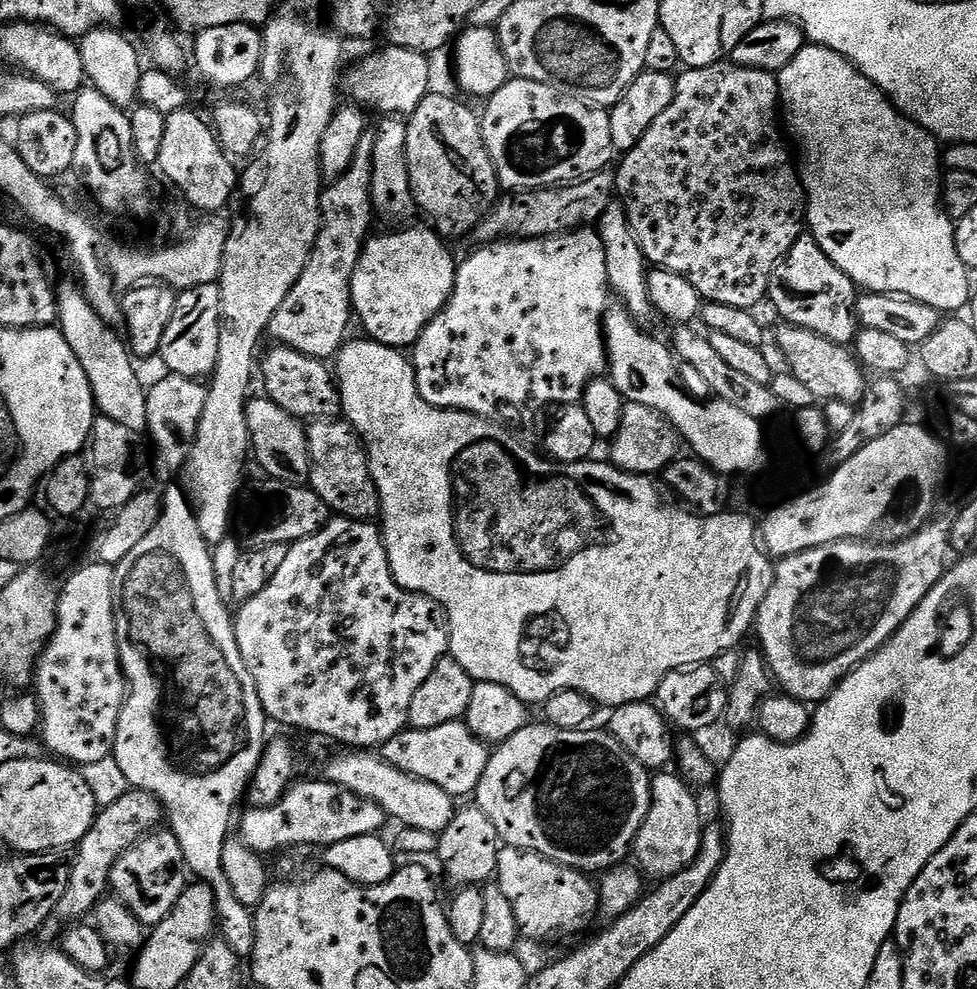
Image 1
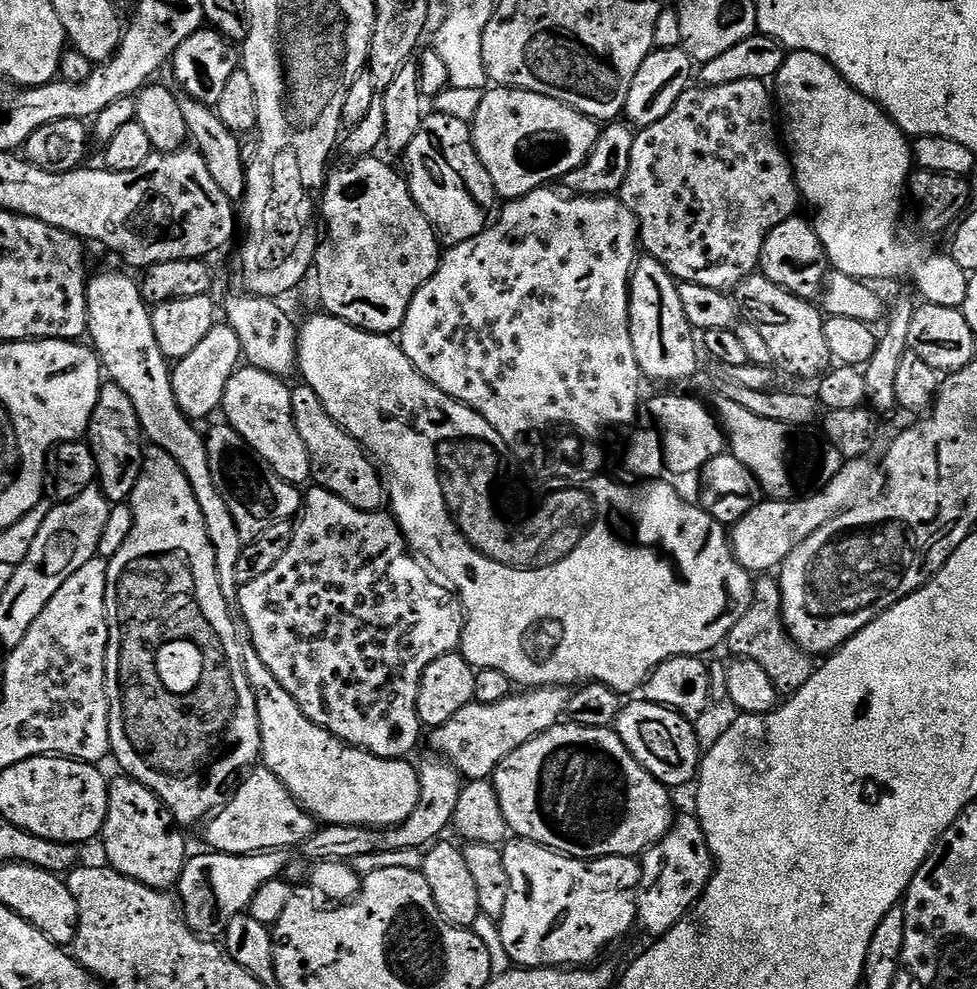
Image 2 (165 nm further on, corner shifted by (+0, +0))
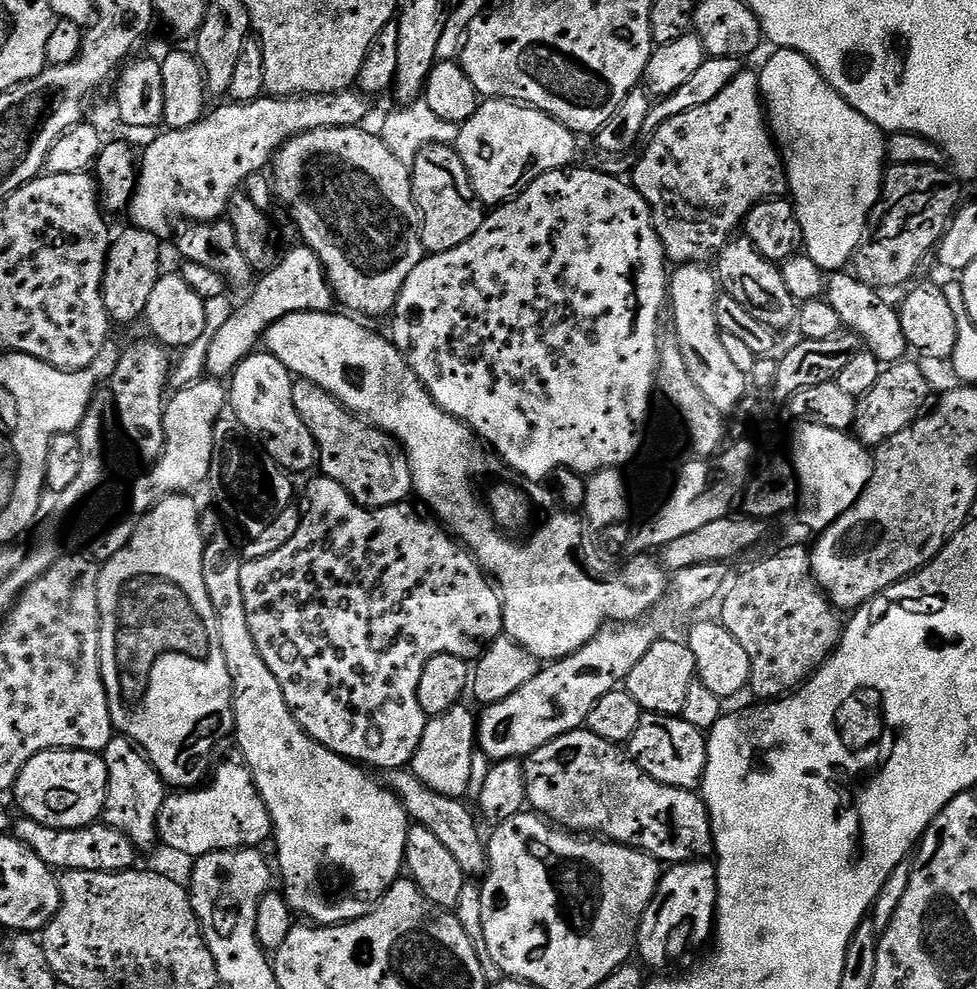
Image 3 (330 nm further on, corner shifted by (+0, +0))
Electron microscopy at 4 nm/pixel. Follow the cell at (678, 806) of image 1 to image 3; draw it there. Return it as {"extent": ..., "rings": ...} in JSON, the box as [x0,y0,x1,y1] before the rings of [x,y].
{"extent":[635,859,718,968],"rings":[[[711,859],[673,864],[661,875],[660,885],[646,906],[646,914],[636,931],[635,951],[652,968],[668,968],[692,956],[714,936],[718,882]]]}

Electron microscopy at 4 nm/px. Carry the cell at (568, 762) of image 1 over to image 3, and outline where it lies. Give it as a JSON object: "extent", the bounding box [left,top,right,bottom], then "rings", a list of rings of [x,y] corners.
{"extent":[523,730,713,866],"rings":[[[587,730],[562,734],[554,738],[554,742],[534,750],[534,754],[523,761],[523,766],[527,803],[531,811],[565,832],[591,834],[614,844],[625,844],[627,848],[650,854],[668,866],[713,855],[712,818],[708,815],[703,795],[687,788],[666,786],[650,778],[650,774],[640,769],[621,745],[606,742],[598,738],[598,734]]]}

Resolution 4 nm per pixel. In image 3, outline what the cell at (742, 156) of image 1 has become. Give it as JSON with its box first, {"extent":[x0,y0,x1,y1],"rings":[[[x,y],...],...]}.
{"extent":[630,70,789,265],"rings":[[[742,70],[718,98],[706,102],[706,106],[686,110],[686,114],[678,114],[678,118],[670,118],[655,128],[651,136],[652,141],[643,145],[640,161],[631,169],[630,183],[652,207],[652,223],[656,225],[665,257],[676,260],[677,265],[708,262],[711,256],[713,259],[737,235],[753,206],[789,195],[788,172],[766,119],[760,78],[755,71]]]}

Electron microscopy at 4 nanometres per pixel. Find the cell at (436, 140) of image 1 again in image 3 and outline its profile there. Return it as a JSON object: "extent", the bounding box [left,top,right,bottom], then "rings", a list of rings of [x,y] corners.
{"extent":[410,144,485,253],"rings":[[[431,144],[416,155],[416,161],[410,165],[412,174],[412,196],[416,200],[420,229],[420,240],[424,243],[425,253],[454,250],[454,246],[462,246],[474,233],[484,225],[485,205],[480,203],[476,191],[472,189],[472,179],[468,176],[462,158],[455,147],[446,144]]]}

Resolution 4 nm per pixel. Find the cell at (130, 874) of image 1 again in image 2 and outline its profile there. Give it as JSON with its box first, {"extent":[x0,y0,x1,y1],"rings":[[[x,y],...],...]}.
{"extent":[102,774,190,889],"rings":[[[120,774],[116,781],[111,781],[108,813],[102,833],[107,867],[151,888],[175,889],[180,883],[184,862],[190,855],[190,849],[184,845],[184,836],[179,831],[183,832],[168,807],[149,788],[142,786],[142,782],[127,774]]]}

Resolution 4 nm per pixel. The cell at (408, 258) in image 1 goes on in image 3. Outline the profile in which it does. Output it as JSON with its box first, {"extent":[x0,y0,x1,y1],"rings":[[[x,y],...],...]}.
{"extent":[270,127,426,316],"rings":[[[363,127],[354,128],[319,128],[302,133],[301,136],[293,136],[287,140],[281,148],[276,150],[276,155],[270,161],[270,179],[272,190],[277,201],[280,200],[292,211],[292,220],[296,223],[296,228],[300,231],[300,236],[307,247],[314,250],[316,257],[322,262],[324,271],[328,273],[328,282],[332,286],[335,299],[345,304],[347,311],[352,314],[364,316],[384,316],[396,307],[396,299],[400,296],[402,286],[406,278],[424,260],[426,255],[424,243],[420,240],[421,225],[418,223],[418,213],[416,210],[416,200],[412,196],[412,174],[409,165],[403,164],[384,144],[381,137],[374,131],[363,132]]]}

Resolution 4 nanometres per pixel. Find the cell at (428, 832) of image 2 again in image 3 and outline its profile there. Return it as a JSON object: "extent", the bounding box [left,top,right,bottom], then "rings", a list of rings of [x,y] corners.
{"extent":[411,703,478,797],"rings":[[[467,703],[456,704],[446,714],[438,714],[429,719],[426,730],[422,730],[422,742],[418,742],[418,750],[414,754],[411,767],[436,768],[436,772],[423,773],[422,779],[429,788],[435,788],[438,794],[463,797],[470,789],[472,763],[478,754],[476,742],[477,713],[467,708]]]}

